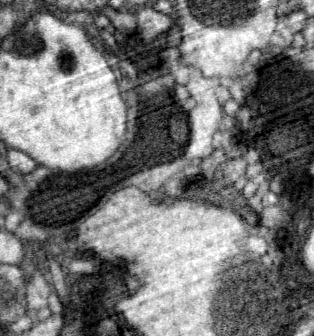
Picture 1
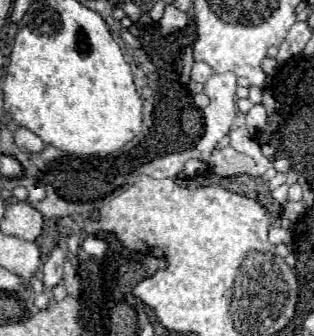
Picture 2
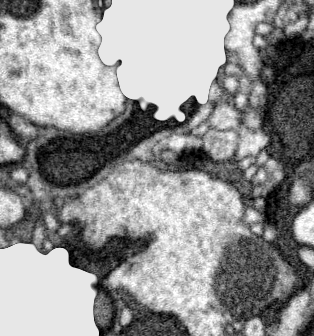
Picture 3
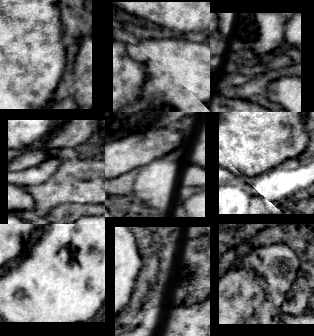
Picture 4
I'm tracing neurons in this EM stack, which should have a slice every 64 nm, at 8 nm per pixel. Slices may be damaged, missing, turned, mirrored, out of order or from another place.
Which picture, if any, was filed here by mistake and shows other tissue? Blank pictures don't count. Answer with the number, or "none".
4

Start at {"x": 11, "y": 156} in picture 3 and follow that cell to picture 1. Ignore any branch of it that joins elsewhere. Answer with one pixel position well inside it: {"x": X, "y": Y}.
{"x": 0, "y": 186}

